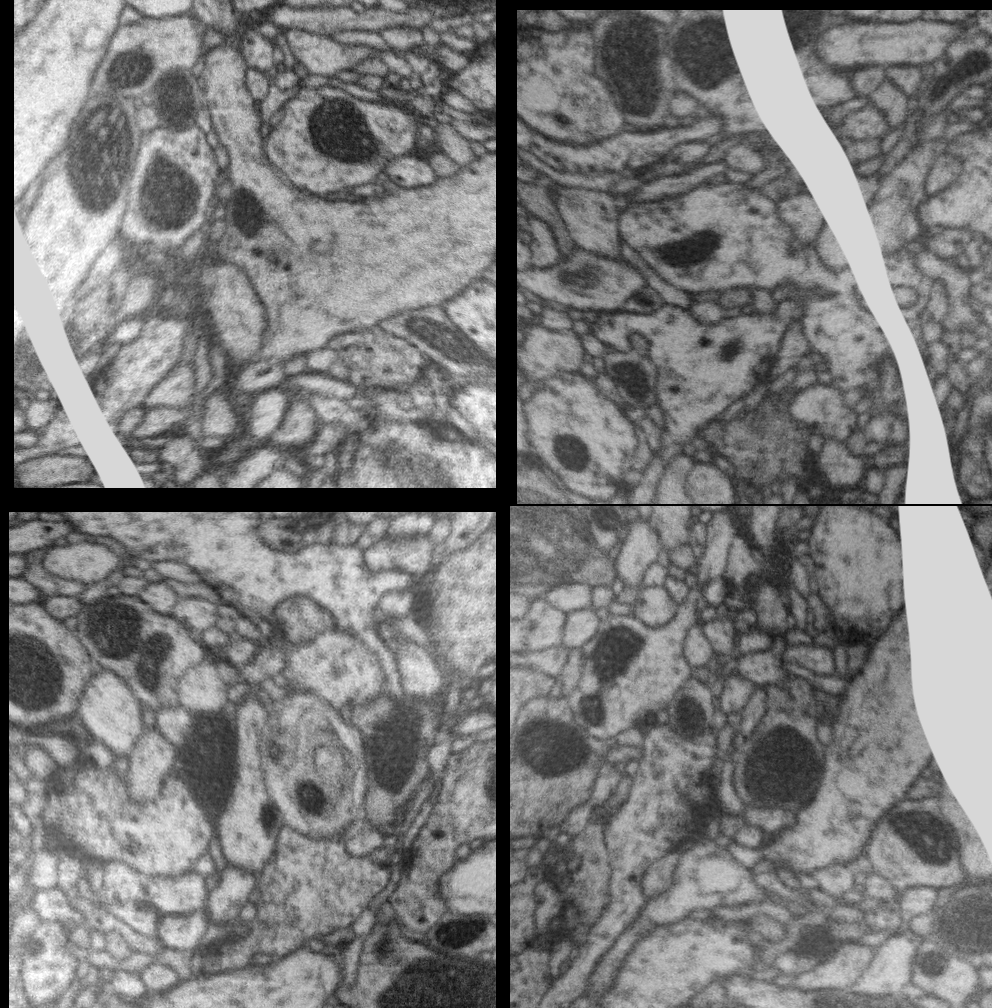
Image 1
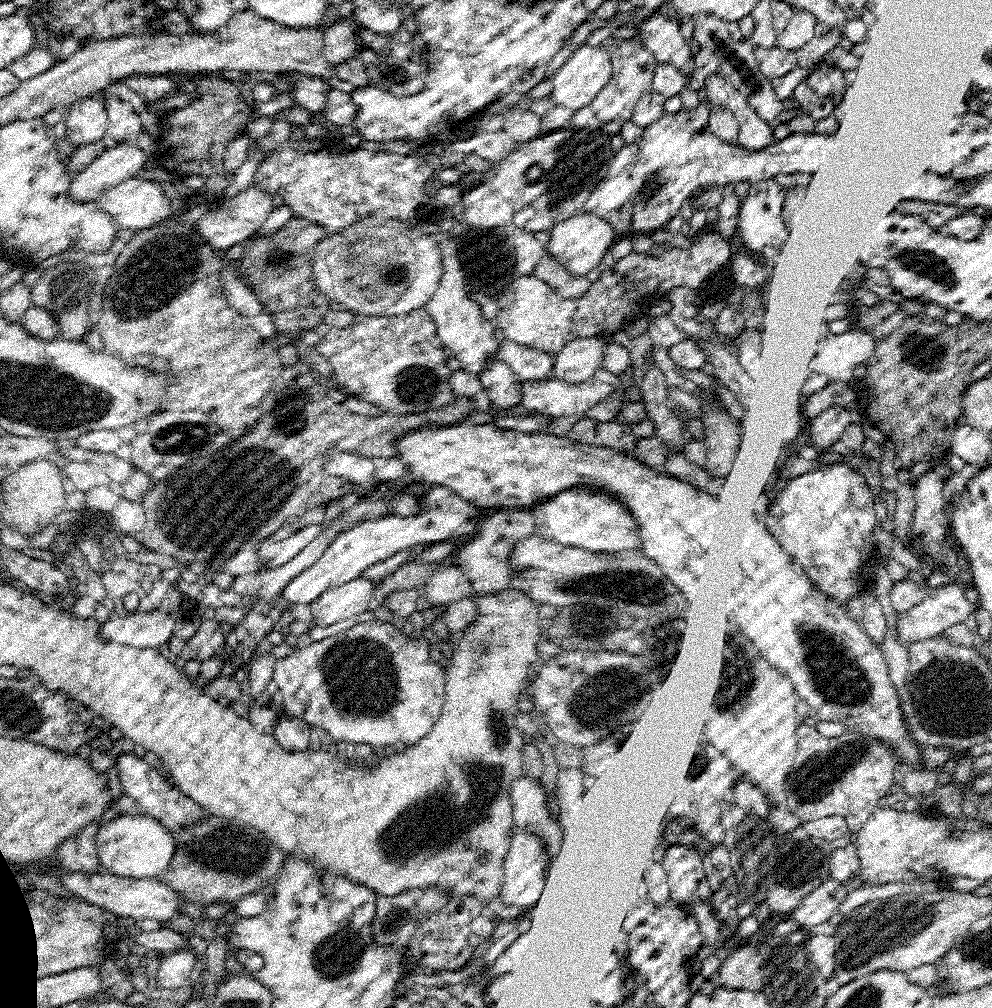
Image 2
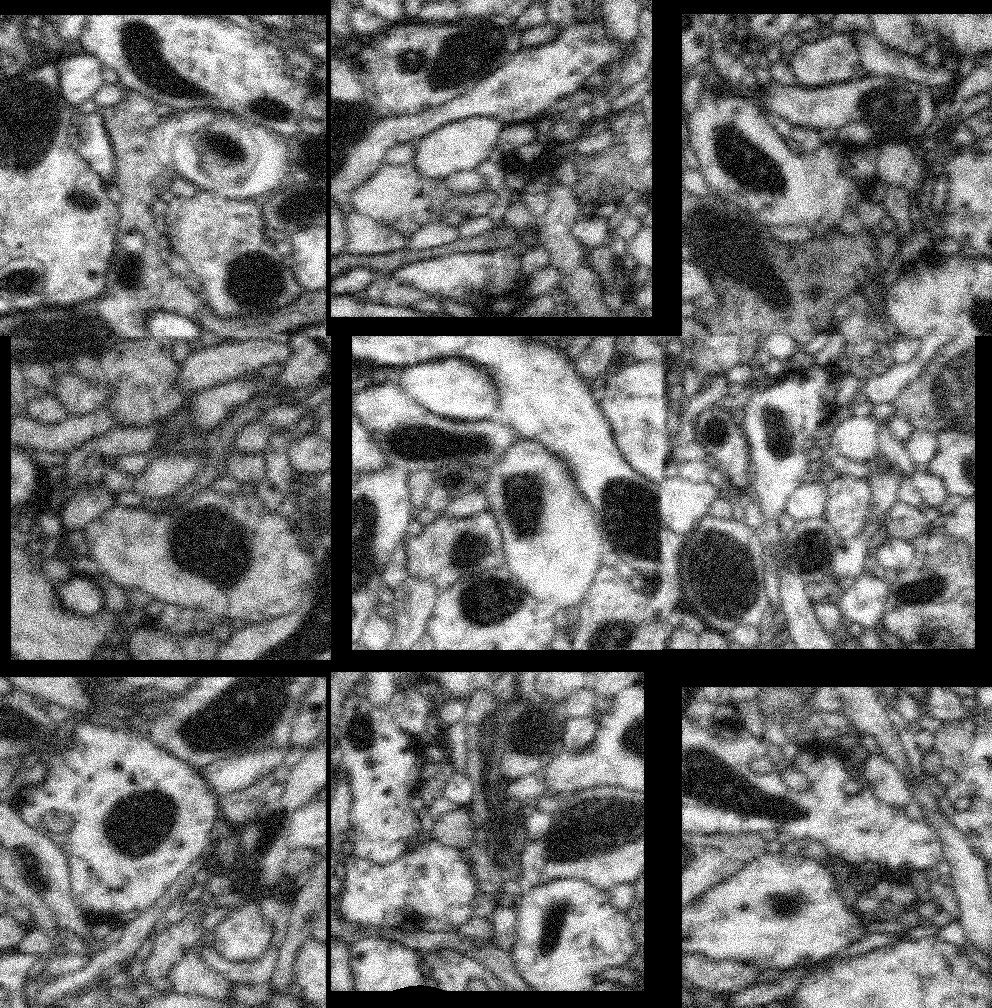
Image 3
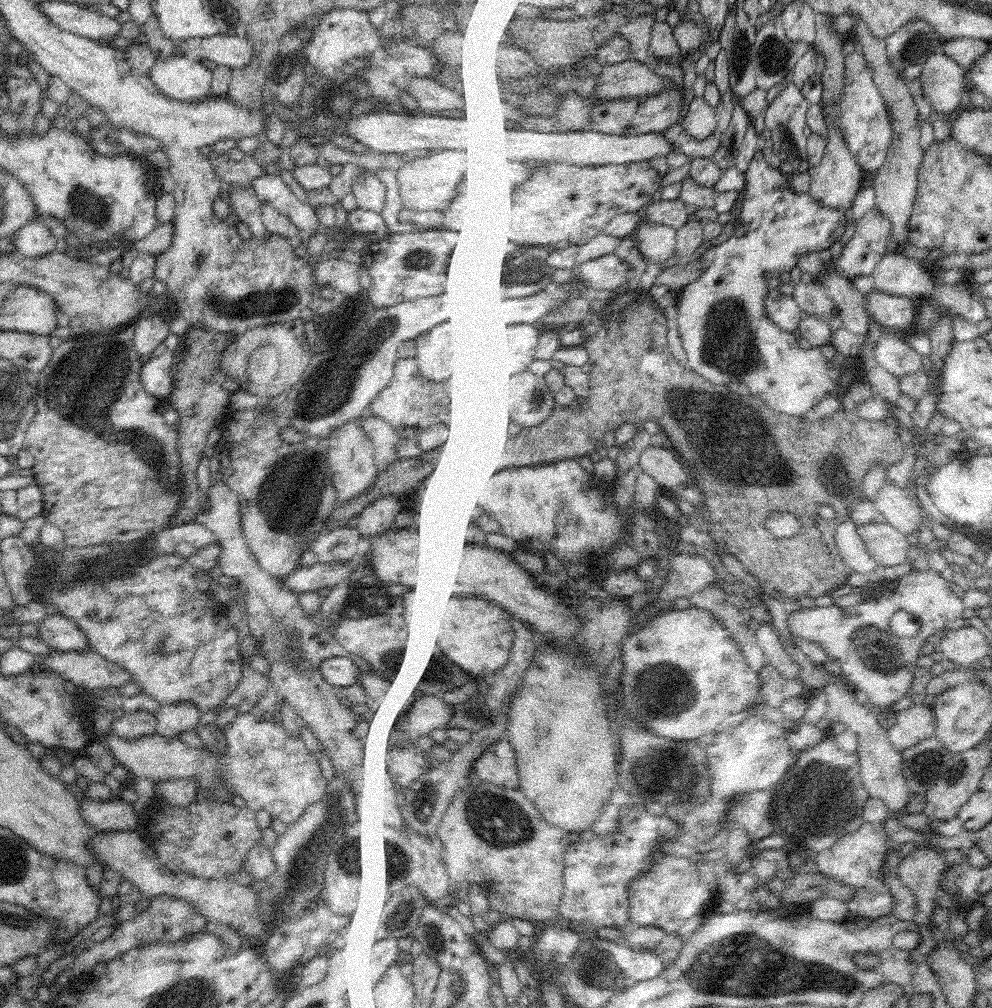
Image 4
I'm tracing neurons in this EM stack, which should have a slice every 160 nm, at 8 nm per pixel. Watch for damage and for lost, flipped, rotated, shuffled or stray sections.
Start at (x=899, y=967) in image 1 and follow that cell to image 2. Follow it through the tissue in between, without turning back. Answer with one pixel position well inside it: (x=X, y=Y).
(x=844, y=865)

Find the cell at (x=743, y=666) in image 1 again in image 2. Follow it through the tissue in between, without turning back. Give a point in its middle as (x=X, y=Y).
(x=949, y=606)

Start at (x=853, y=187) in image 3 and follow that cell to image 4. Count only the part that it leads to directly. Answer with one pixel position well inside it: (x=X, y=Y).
(x=721, y=313)

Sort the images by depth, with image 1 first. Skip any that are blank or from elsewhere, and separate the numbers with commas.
1, 2, 3, 4

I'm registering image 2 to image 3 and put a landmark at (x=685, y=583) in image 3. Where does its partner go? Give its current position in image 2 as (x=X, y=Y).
(x=916, y=712)

